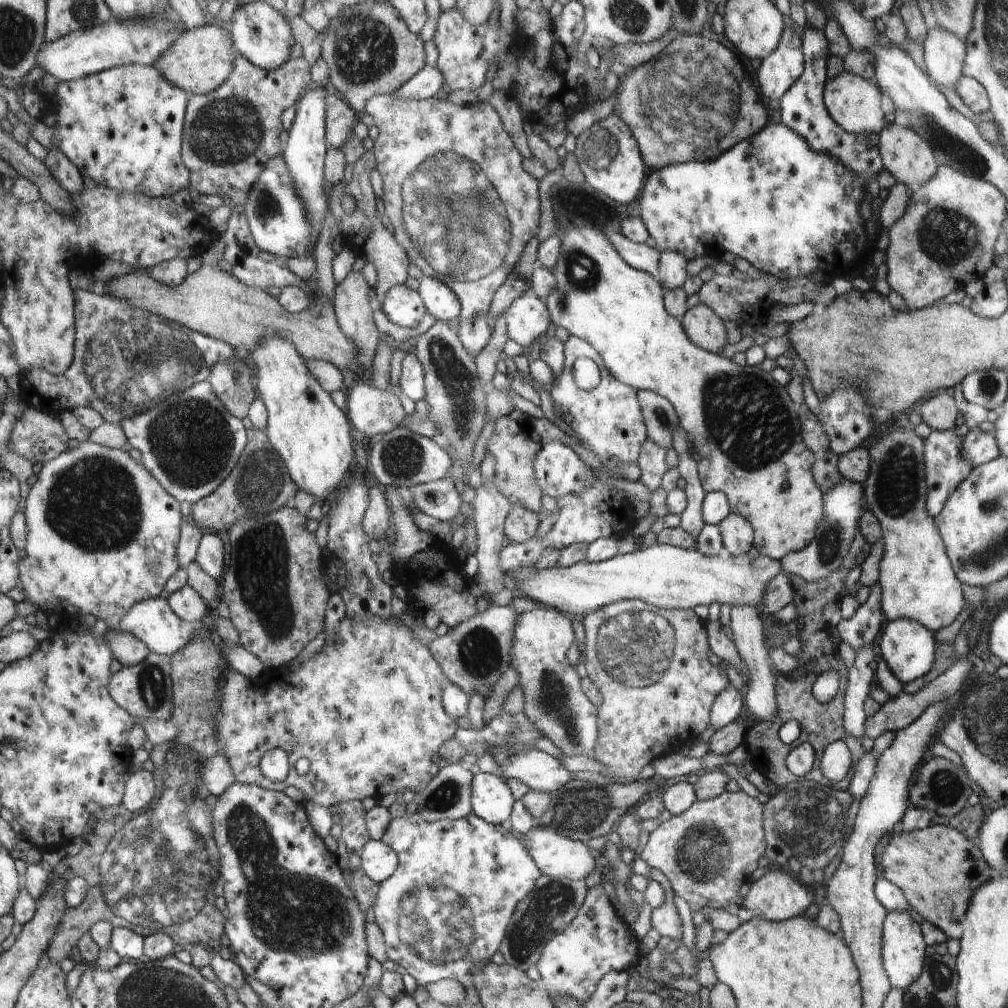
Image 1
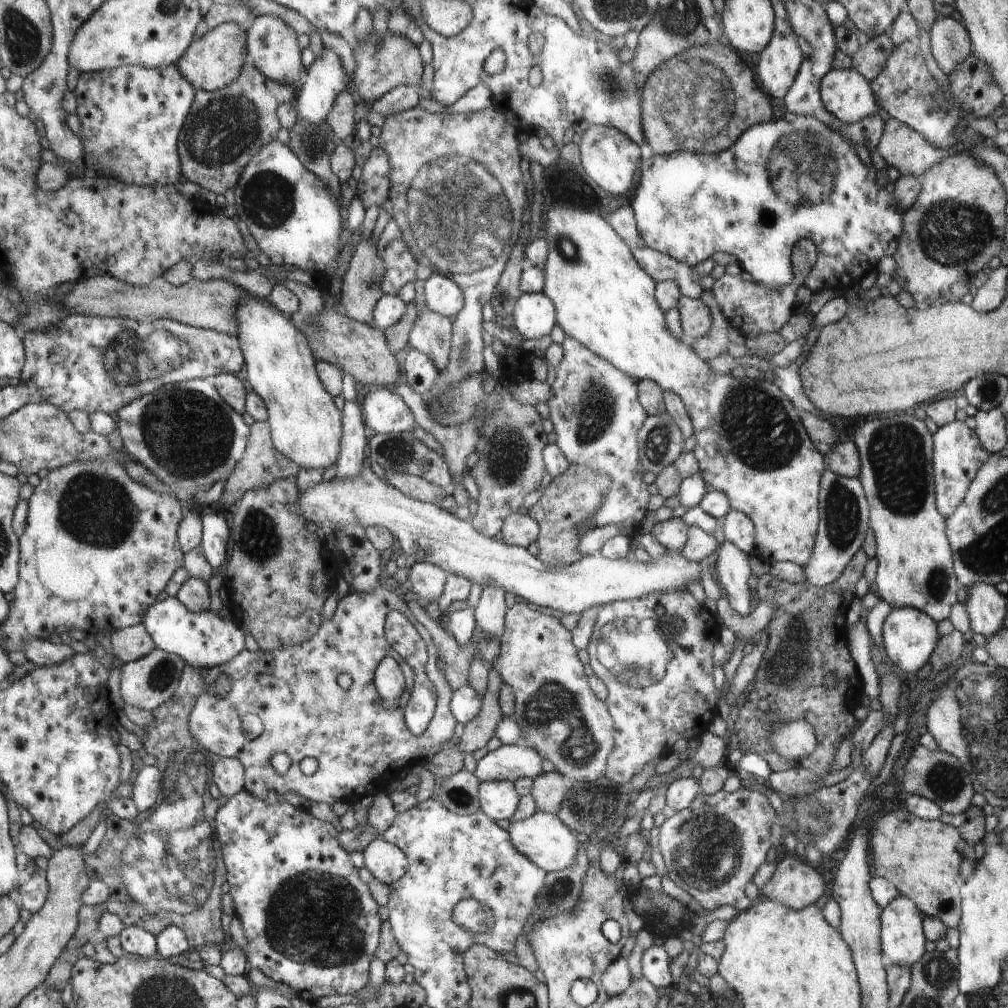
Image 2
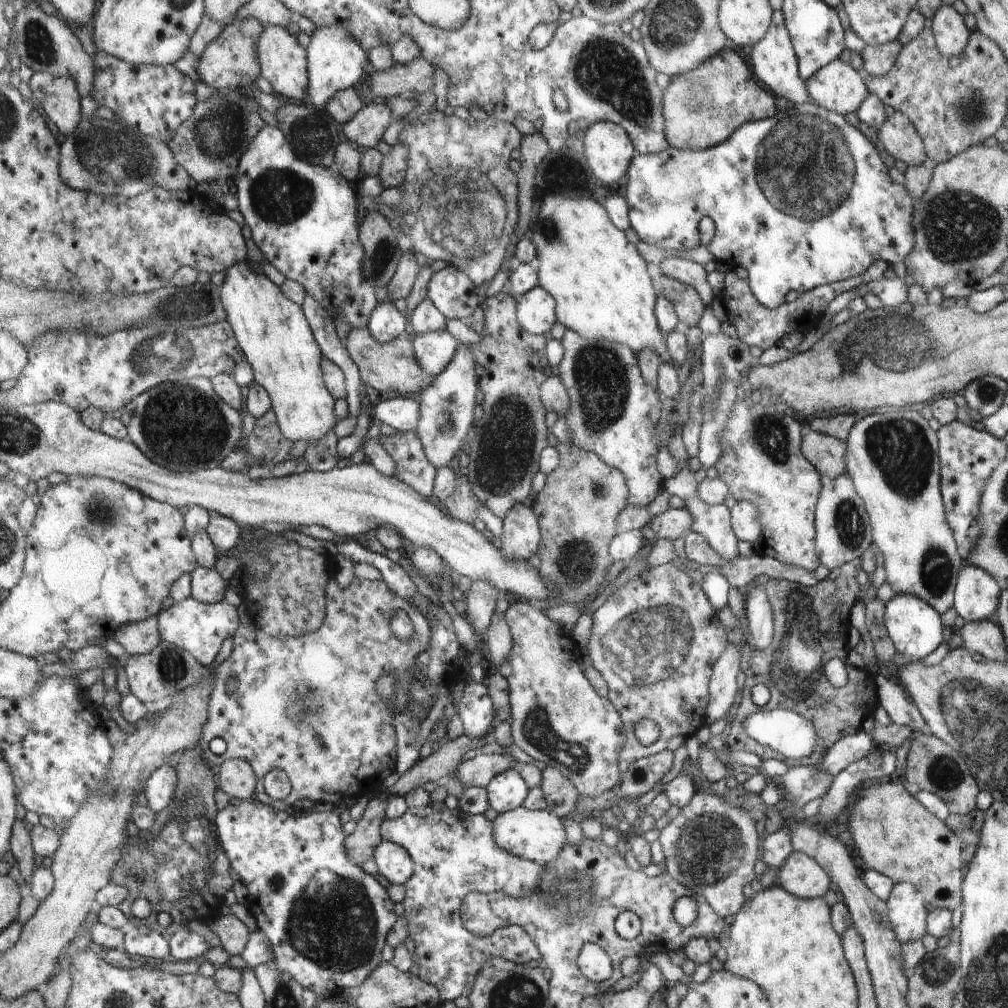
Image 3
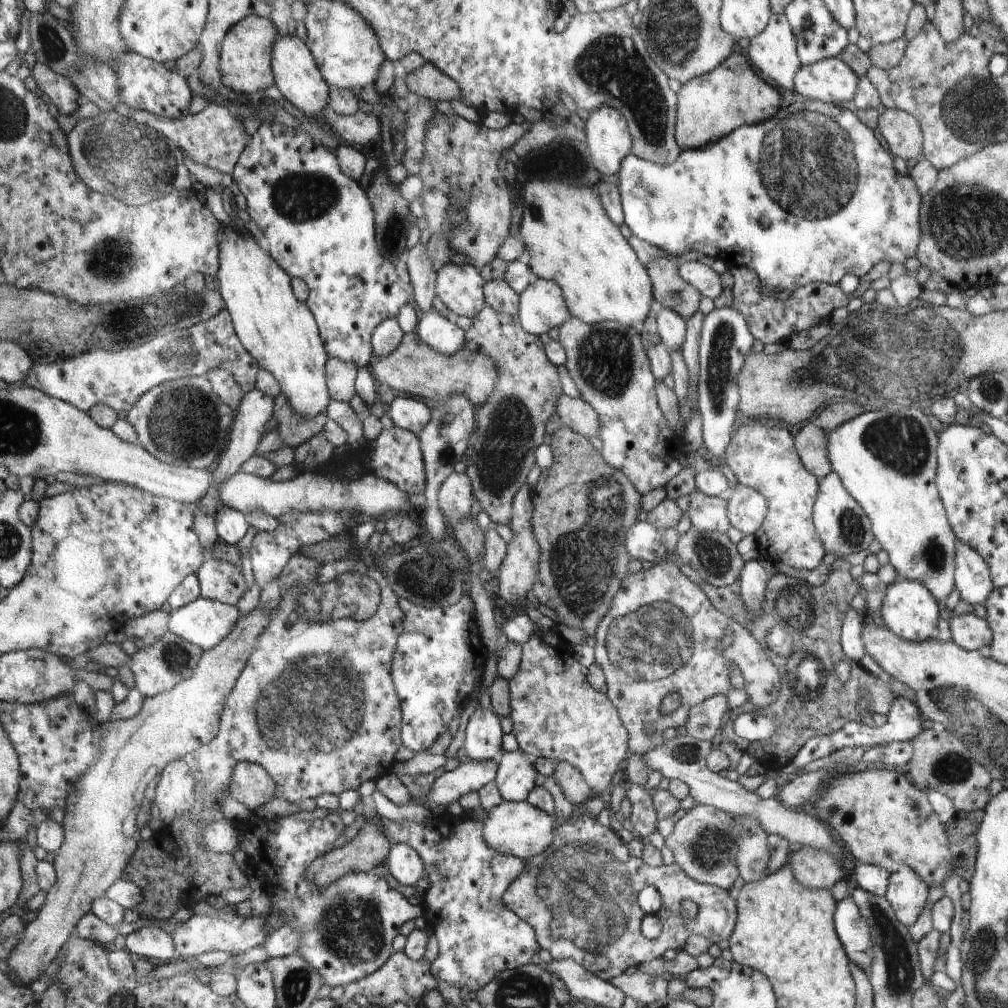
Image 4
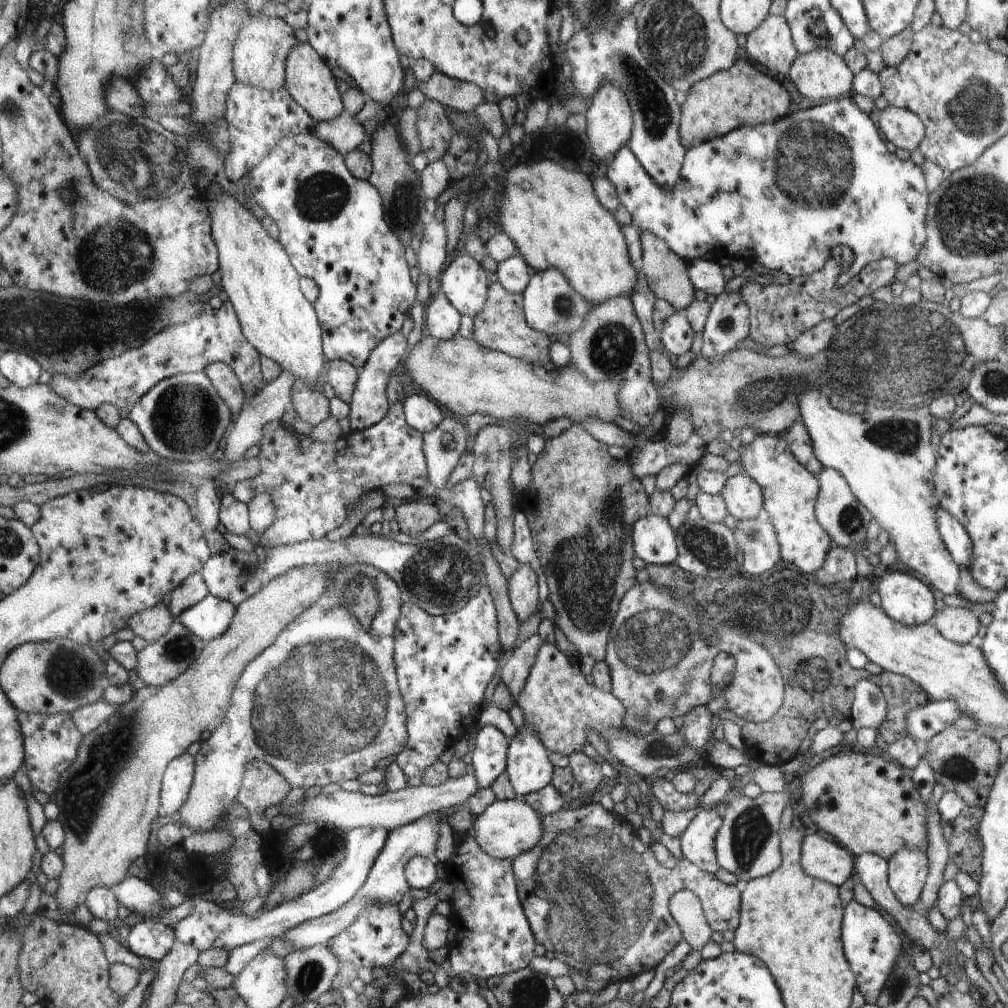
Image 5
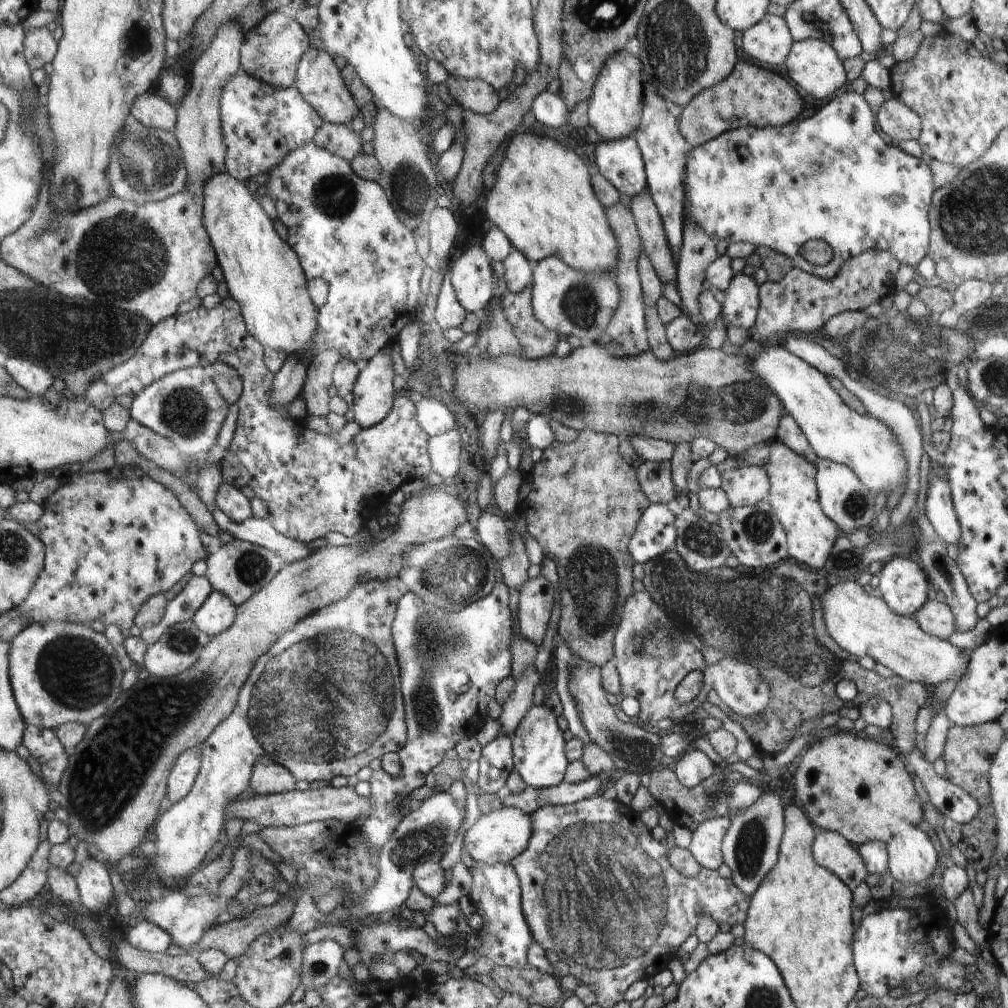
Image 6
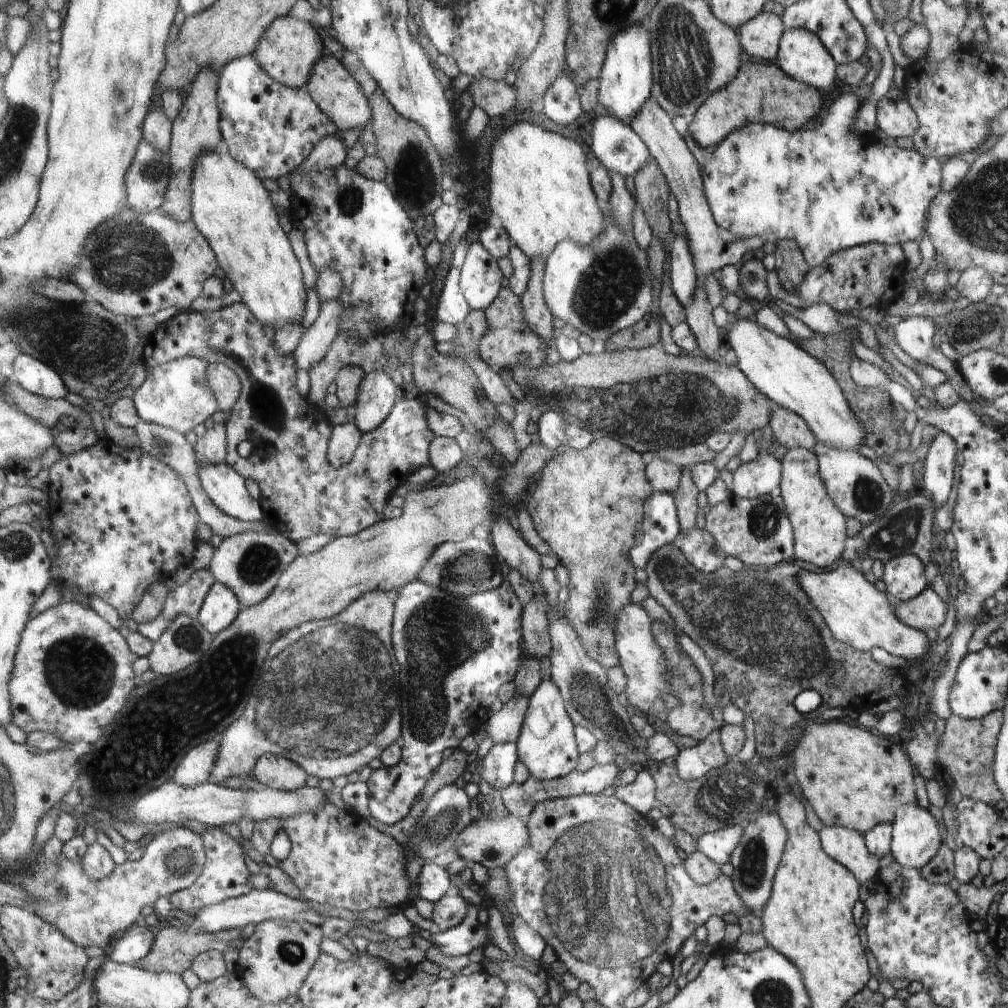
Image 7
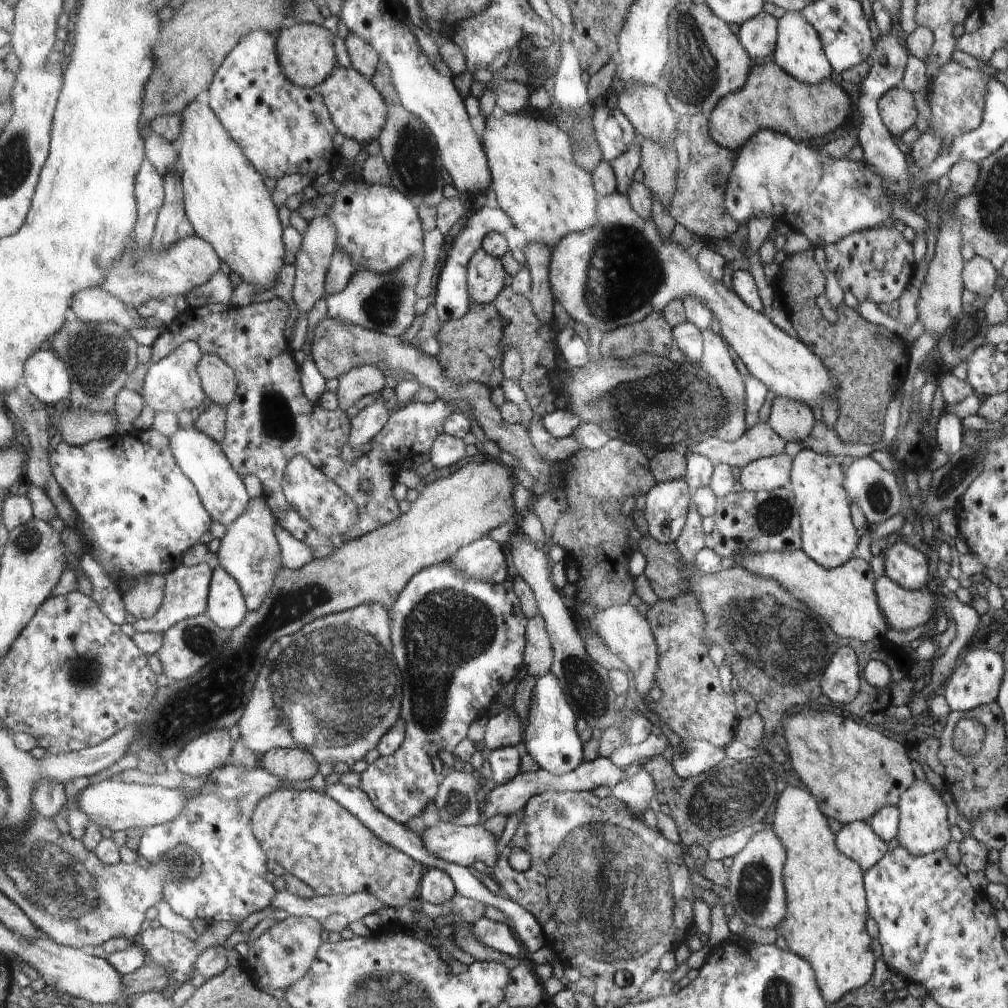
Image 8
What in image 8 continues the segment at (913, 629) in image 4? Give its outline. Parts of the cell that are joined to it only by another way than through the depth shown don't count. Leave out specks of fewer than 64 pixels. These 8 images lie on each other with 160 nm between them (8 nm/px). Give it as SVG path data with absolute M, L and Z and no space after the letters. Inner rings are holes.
M896 541L885 551L885 575L908 590L922 588L928 582L928 562L920 549L911 544Z

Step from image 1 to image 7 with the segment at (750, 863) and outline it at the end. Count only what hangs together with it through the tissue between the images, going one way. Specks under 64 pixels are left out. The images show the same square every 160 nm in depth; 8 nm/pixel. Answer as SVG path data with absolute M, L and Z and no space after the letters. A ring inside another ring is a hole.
M740 824L706 833L697 840L698 851L721 867L722 864L732 861L733 850L740 844L744 832L744 825Z

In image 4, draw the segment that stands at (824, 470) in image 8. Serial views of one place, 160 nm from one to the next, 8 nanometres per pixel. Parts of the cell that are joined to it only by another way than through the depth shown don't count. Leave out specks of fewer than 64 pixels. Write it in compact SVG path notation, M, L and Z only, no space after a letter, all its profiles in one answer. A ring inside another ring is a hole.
M764 419L740 420L732 434L722 461L734 474L740 486L748 486L752 490L756 490L765 496L769 504L765 522L755 533L756 550L758 550L759 556L762 559L766 557L776 565L781 563L793 568L816 569L827 553L825 545L818 538L813 524L813 505L818 496L818 482L816 482L812 472L801 462L800 452L794 448L792 434L786 428L774 426L773 421L765 421Z

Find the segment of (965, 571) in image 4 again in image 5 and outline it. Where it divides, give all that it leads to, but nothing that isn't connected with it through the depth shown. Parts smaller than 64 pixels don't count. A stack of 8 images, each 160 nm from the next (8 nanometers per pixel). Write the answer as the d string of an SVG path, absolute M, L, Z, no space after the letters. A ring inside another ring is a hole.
M941 504L939 506L940 509L937 510L937 522L941 537L948 547L950 554L953 555L954 562L969 568L974 562L973 542L969 531Z

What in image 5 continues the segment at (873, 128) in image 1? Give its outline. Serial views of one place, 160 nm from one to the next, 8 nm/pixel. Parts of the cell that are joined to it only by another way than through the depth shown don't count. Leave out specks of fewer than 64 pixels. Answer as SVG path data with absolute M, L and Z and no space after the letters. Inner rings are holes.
M830 49L799 54L788 73L802 96L812 100L838 99L838 96L850 92L853 85L850 66Z

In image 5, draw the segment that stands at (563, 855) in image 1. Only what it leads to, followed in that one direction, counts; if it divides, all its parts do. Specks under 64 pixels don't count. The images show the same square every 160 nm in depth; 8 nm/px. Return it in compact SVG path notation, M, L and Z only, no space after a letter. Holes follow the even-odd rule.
M523 798L497 800L486 807L473 823L473 834L486 854L495 859L512 859L528 852L544 834L542 816Z

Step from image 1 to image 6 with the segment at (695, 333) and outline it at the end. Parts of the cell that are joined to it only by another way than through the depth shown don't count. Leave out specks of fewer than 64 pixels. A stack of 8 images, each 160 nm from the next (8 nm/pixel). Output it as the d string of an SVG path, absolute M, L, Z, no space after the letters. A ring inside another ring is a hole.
M648 188L641 196L632 198L629 208L632 211L645 253L652 261L659 279L662 282L676 282L676 260L669 246L664 219Z

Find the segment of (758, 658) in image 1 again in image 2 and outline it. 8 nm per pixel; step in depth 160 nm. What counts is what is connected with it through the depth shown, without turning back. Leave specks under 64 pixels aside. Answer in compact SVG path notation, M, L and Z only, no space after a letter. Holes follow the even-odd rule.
M724 541L716 548L715 571L722 586L728 592L729 605L740 615L746 618L750 614L750 594L748 586L751 569L748 555L736 548L732 541Z

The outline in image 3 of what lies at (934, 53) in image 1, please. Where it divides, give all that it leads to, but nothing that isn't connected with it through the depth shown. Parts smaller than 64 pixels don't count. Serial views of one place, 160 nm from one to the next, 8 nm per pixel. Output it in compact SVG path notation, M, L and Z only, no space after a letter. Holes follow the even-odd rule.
M944 3L932 19L931 29L937 35L938 50L947 57L964 52L969 42L969 30L962 15L952 5Z

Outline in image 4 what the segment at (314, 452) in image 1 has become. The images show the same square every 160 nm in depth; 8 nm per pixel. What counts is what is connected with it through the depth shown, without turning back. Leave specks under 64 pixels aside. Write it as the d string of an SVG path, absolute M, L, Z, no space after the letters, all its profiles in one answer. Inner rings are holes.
M226 226L228 226L228 228L225 230L226 234L224 234L224 240L222 240L222 266L221 272L217 277L217 285L226 299L227 309L233 314L237 337L241 339L245 349L257 359L260 369L266 369L276 377L276 380L280 383L282 394L289 399L289 403L293 406L295 413L298 413L301 417L308 418L320 416L320 414L326 412L328 409L329 402L332 400L332 395L329 391L328 377L325 374L325 366L328 364L329 360L328 351L325 349L321 336L318 336L320 328L316 328L317 322L314 322L315 315L313 314L313 311L309 309L308 303L303 303L301 299L298 299L297 295L294 294L292 278L289 274L286 274L285 270L282 270L281 266L278 266L277 259L273 258L273 255L269 253L266 247L263 244L256 242L253 236L251 238L250 236L245 236L245 233L248 231L241 229L239 226Z

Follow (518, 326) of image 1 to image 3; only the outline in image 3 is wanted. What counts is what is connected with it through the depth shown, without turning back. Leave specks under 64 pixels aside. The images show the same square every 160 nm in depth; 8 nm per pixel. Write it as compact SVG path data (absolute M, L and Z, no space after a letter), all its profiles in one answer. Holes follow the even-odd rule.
M536 285L518 298L517 321L530 334L543 335L556 322L554 297L540 285Z

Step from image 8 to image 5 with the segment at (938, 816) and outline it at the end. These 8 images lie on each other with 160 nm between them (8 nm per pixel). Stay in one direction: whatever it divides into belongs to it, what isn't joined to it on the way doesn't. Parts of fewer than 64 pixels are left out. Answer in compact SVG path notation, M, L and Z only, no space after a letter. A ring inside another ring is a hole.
M902 848L887 860L889 885L901 905L916 904L925 888L929 857L922 849Z

